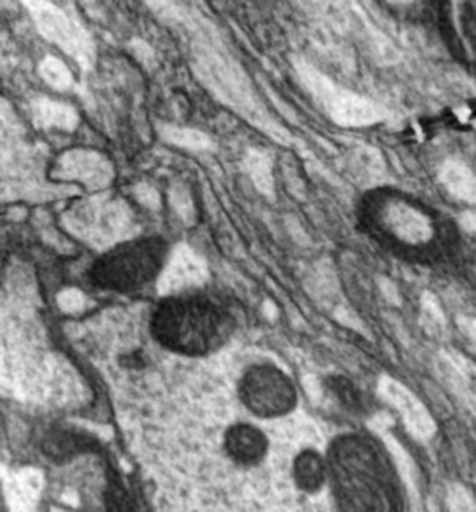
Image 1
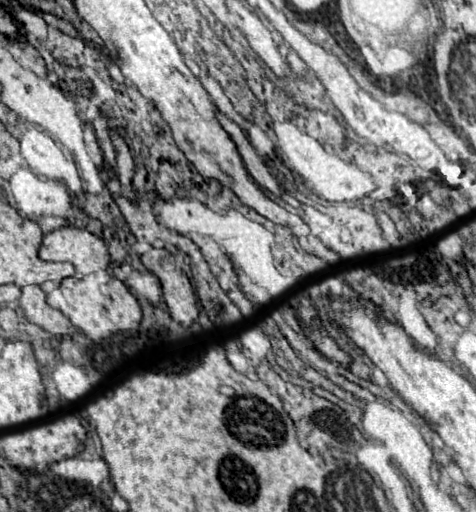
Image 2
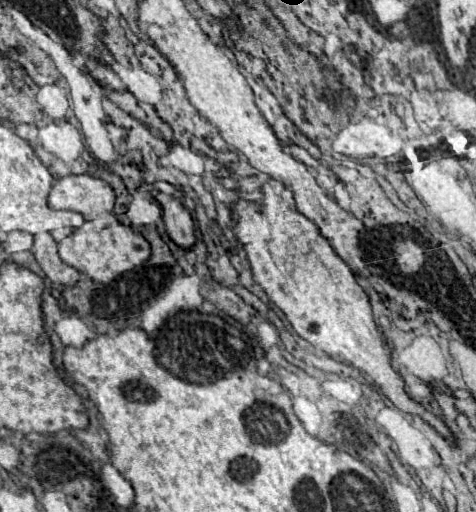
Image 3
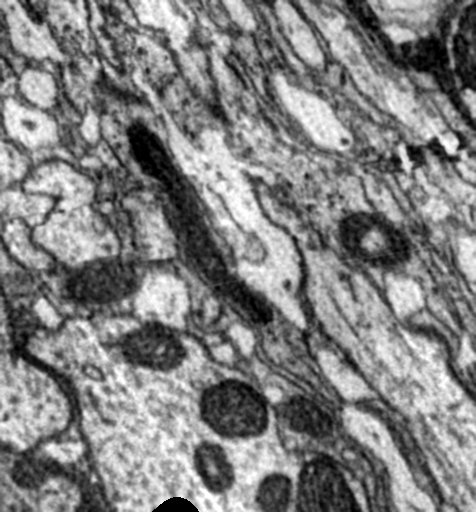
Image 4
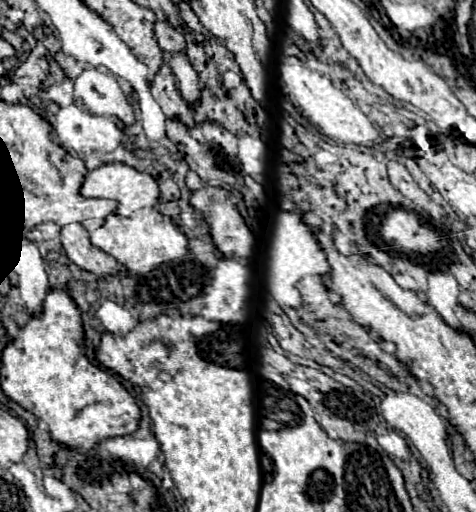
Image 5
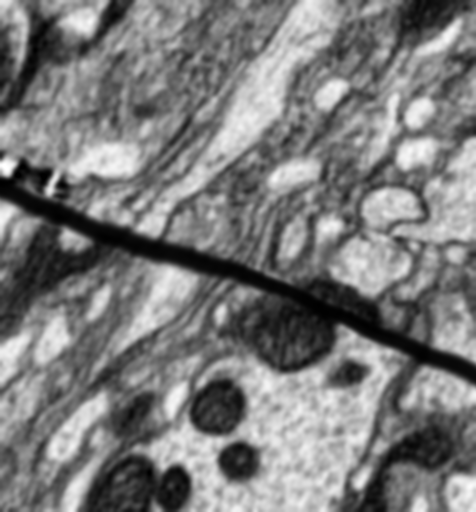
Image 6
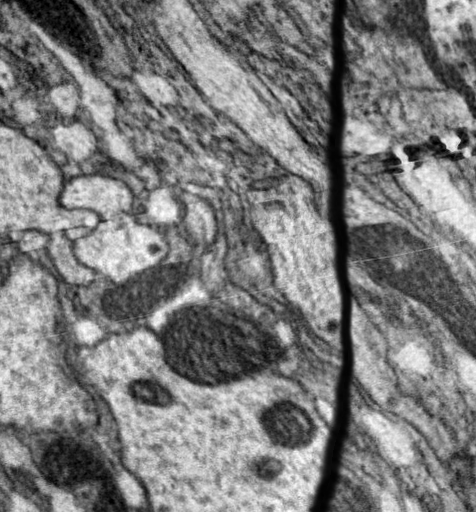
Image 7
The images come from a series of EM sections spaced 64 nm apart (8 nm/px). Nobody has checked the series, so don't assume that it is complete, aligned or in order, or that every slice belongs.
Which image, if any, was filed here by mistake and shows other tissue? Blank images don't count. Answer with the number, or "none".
none

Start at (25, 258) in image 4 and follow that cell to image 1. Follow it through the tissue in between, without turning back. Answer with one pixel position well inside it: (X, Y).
(43, 222)

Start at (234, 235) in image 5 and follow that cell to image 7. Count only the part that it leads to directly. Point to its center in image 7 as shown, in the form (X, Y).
(199, 216)

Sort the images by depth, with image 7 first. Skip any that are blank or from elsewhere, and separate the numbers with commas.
7, 3, 6, 1, 2, 5, 4

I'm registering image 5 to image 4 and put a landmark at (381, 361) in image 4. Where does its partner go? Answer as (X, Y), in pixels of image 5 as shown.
(420, 350)

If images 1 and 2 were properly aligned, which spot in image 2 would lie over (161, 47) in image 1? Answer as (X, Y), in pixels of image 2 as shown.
(145, 116)

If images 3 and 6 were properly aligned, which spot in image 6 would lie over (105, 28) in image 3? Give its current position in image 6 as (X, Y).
(365, 39)

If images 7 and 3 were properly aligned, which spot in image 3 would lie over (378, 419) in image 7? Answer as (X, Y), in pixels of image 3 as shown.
(397, 420)

